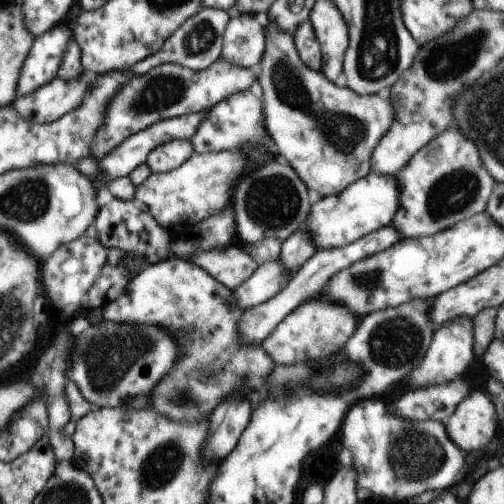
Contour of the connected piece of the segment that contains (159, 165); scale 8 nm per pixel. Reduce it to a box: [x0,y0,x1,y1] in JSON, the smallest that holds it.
[147,139,195,173]

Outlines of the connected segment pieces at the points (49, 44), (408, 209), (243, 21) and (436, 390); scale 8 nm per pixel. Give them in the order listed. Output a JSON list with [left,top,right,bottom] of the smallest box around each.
[[18,23,73,96],[391,123,496,239],[221,14,264,69],[394,379,472,426]]

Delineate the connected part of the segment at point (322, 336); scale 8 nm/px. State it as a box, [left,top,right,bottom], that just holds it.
[262,296,359,366]

